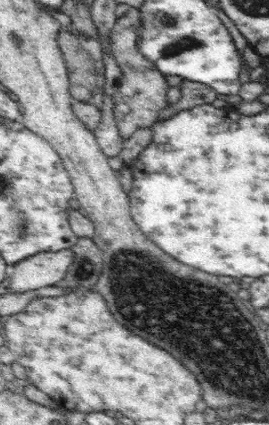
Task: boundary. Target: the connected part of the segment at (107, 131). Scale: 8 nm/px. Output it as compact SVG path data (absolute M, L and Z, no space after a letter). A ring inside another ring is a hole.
M102 91L101 122L96 130L93 131L95 139L108 157L114 157L120 153L124 138L121 137L114 118L114 100Z

